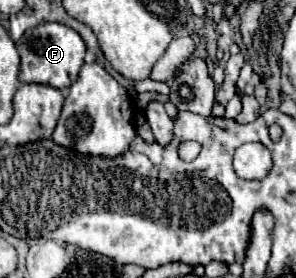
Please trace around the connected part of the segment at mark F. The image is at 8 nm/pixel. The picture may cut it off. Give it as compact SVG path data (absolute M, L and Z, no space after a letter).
M44 22L44 24L24 32L24 36L18 40L16 48L22 58L20 80L23 83L48 84L58 90L70 88L72 82L76 82L78 72L84 64L84 54L86 54L86 44L78 36L78 32L72 30L70 26L64 26L58 22Z

